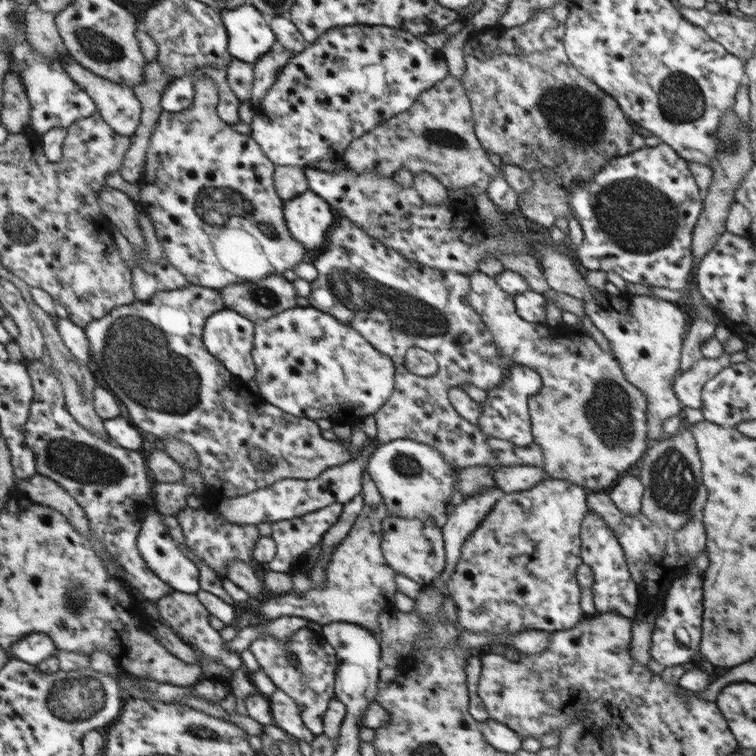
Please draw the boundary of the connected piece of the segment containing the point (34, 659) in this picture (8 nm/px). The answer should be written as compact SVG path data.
M32 633L24 636L20 641L12 643L12 652L16 659L28 664L38 665L44 660L52 658L54 651L56 651L55 641L44 633Z

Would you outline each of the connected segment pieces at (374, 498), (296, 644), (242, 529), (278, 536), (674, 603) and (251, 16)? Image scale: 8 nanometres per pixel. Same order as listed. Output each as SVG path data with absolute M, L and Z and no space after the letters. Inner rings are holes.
M366 471L362 476L362 487L362 511L356 517L346 538L330 555L330 561L326 565L326 583L322 587L313 586L304 593L298 593L293 589L264 600L258 608L260 621L272 621L281 616L299 616L320 626L348 622L372 632L379 640L382 639L379 614L392 605L393 596L397 591L397 573L388 566L382 553L382 521L389 514L382 495Z
M302 628L290 635L286 645L276 637L260 637L247 649L275 686L284 690L298 704L304 725L315 735L322 734L324 713L328 710L330 701L335 698L337 658L333 646L326 642L321 632ZM288 652L296 656L296 663L288 657Z
M185 506L174 516L180 523L189 550L198 555L202 562L208 564L212 570L226 577L228 561L240 560L248 564L254 562L254 547L256 547L256 541L258 541L261 534L256 526L252 524L224 522L218 514L213 512L214 508L216 506L204 506L197 509Z
M336 502L298 518L273 522L271 537L274 539L277 551L276 556L265 567L272 571L293 574L294 567L302 554L307 553L310 548L314 548L316 544L321 542L328 529L340 519L342 511L344 511L344 504Z
M697 572L674 580L666 597L662 597L657 611L656 625L652 632L650 658L667 666L691 665L692 658L700 650L703 624L703 580Z
M250 2L222 11L223 24L230 35L230 53L244 62L254 64L277 41L269 19Z

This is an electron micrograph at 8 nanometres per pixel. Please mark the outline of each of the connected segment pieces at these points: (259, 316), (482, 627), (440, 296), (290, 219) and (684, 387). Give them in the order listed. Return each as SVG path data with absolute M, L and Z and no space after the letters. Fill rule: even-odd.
M276 275L262 278L258 282L238 282L226 288L216 289L216 291L220 291L222 295L224 308L236 311L255 323L297 306L296 289L292 283L284 275Z
M552 477L546 480L540 480L533 488L528 490L502 493L502 496L498 498L498 501L490 509L490 512L486 515L483 522L480 523L480 526L464 542L462 552L460 552L460 560L456 562L456 570L450 574L450 578L446 582L445 591L446 594L454 599L454 603L456 603L460 626L474 633L490 635L492 639L496 639L496 642L511 648L510 633L518 633L528 629L543 630L546 632L570 629L576 626L586 616L582 612L582 606L580 606L581 592L576 580L576 569L583 563L582 557L580 556L581 524L587 514L587 495L588 492L580 486Z
M348 217L341 218L330 234L328 246L311 263L318 271L318 278L310 283L309 304L360 332L393 363L393 392L373 416L378 428L375 440L387 443L408 438L428 444L436 448L452 468L458 469L498 464L502 467L543 466L544 456L538 444L524 448L486 436L476 425L461 418L448 398L449 389L465 391L468 384L486 392L497 388L505 373L492 334L480 314L467 303L471 289L468 275L408 260L400 252L376 241ZM413 346L430 352L438 361L438 372L434 376L416 376L405 368L406 352Z
M308 189L292 200L283 202L284 219L292 237L314 250L324 244L326 232L334 222L331 206Z
M725 352L722 357L716 359L702 358L690 370L674 379L673 390L683 408L702 407L702 388L731 364L729 356L730 354Z

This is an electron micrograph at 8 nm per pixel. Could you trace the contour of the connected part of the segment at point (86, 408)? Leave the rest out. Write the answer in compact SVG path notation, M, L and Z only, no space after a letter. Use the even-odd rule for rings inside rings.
M30 303L30 310L32 310L32 314L36 318L36 324L40 326L40 332L44 336L45 346L52 359L52 368L58 374L59 381L62 382L63 392L66 394L67 409L70 410L71 416L84 428L87 428L96 435L100 435L100 437L104 437L104 439L111 440L107 434L106 423L95 412L94 393L97 388L97 382L93 370L89 369L89 366L85 366L78 357L70 352L67 345L63 344L62 337L59 335L57 327L54 325L54 321L50 318L49 313L40 308L36 303Z

